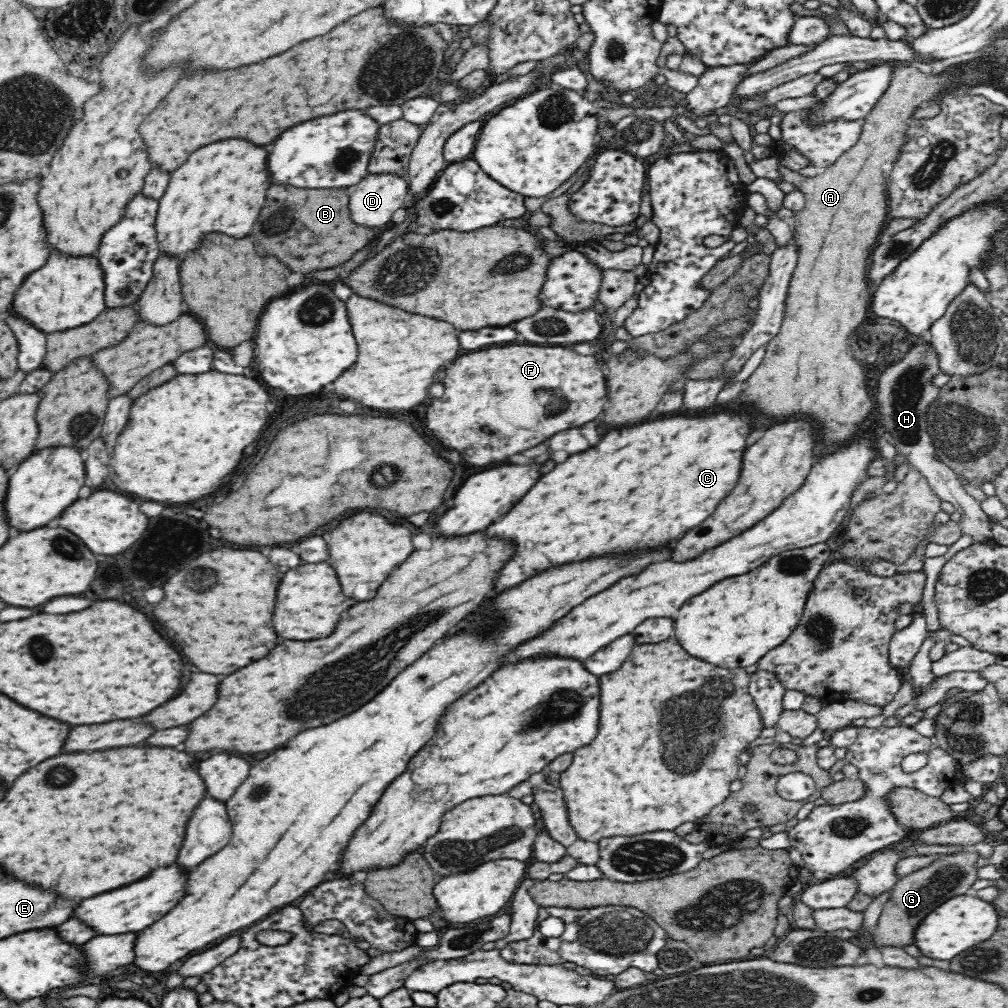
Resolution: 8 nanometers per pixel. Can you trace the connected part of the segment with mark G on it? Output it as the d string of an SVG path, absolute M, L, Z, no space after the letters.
M962 850L958 853L937 854L928 866L902 877L889 892L889 900L883 907L876 926L872 928L876 947L892 946L902 948L914 942L914 930L938 906L953 896L970 894L973 884L979 879L976 862L980 855L976 850Z

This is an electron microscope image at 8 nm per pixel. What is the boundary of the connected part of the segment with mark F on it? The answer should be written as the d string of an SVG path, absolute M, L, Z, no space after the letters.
M504 346L472 352L460 356L452 366L446 368L442 384L446 394L430 404L426 414L428 430L432 430L432 434L444 446L458 450L464 460L474 466L484 466L494 460L508 458L542 444L558 432L592 422L603 412L606 407L604 404L609 402L606 378L598 368L596 358L582 356L564 346Z

